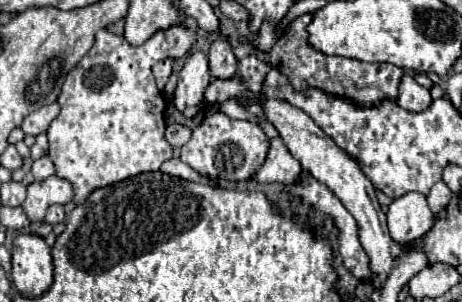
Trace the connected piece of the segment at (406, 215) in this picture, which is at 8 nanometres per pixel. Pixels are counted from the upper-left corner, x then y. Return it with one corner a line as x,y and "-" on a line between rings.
408,192
396,198
386,216
390,236
400,246
408,246
410,242
426,236
434,226
434,214
426,204
426,196
418,192

